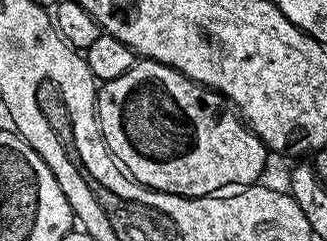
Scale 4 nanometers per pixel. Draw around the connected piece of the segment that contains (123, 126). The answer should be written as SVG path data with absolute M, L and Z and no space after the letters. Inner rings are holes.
M138 60L131 72L123 72L123 76L98 89L97 128L110 154L130 178L151 190L184 198L208 198L230 188L254 185L261 177L267 153L260 136L249 129L228 98L200 82L192 82L188 76L162 62Z

